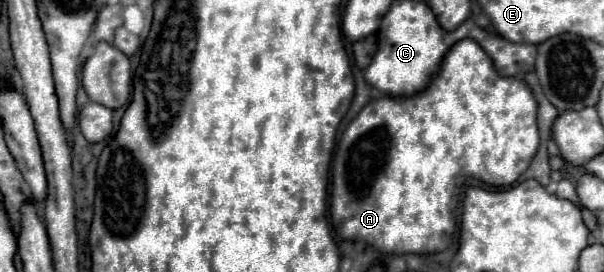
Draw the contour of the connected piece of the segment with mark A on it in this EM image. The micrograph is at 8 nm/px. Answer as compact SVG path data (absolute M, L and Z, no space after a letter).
M463 39L451 47L451 51L445 55L439 73L433 77L431 85L413 95L413 97L381 97L377 101L367 103L361 113L349 123L345 133L339 139L337 145L337 155L333 163L333 189L331 189L331 221L341 239L347 241L363 241L371 245L373 249L381 249L381 253L413 253L413 255L429 255L429 253L439 253L445 251L455 235L455 209L459 201L457 183L463 183L467 177L481 179L487 185L493 187L503 187L515 183L529 163L533 161L535 153L539 147L539 133L537 133L537 101L531 93L531 89L525 85L525 81L517 77L501 77L497 75L493 61L489 55L473 41L473 39Z

